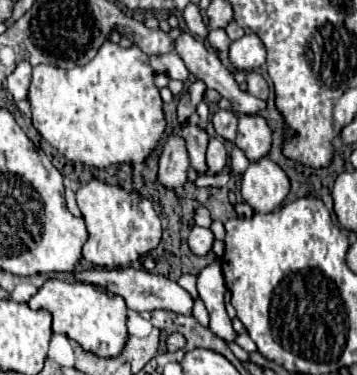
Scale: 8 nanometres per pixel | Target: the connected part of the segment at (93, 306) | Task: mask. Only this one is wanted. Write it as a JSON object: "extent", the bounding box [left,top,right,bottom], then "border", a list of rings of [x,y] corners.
{"extent":[29,279,127,357],"border":[[[49,279],[29,301],[31,309],[45,309],[53,315],[53,333],[67,335],[85,351],[99,357],[119,357],[127,343],[127,305],[119,295],[87,283]]]}

